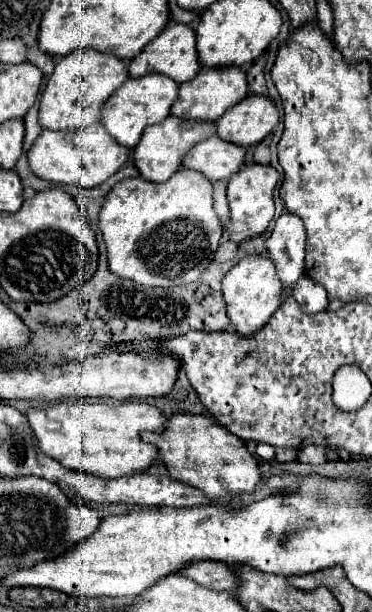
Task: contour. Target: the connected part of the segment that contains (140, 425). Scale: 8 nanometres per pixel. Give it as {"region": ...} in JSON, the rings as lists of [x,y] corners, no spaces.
{"region":[[[71,399],[49,409],[33,409],[27,413],[29,423],[39,439],[39,447],[63,467],[79,469],[103,479],[117,479],[147,473],[159,461],[159,449],[141,441],[141,431],[163,433],[167,415],[149,403],[87,403],[85,399]]]}

